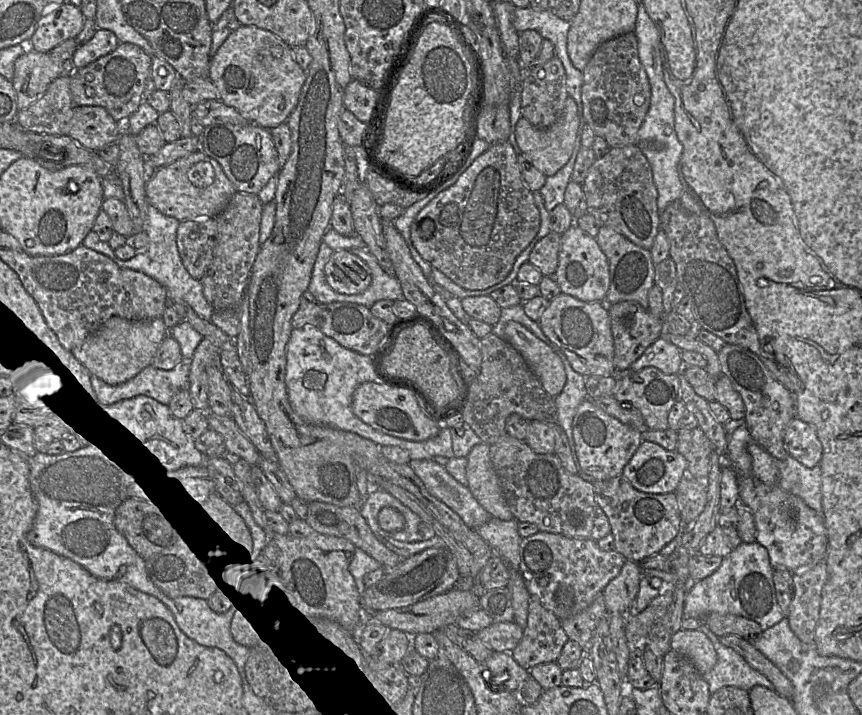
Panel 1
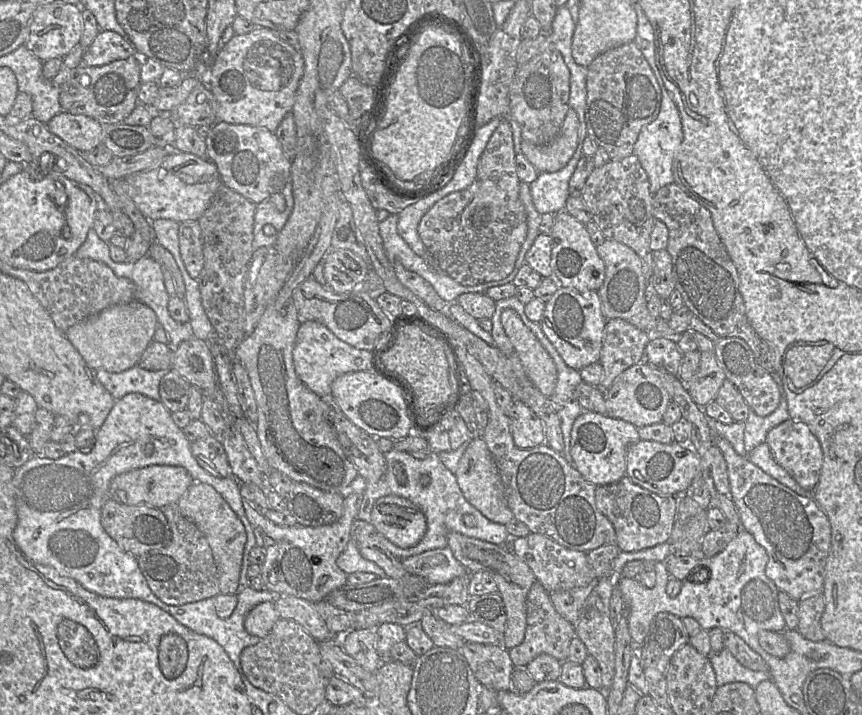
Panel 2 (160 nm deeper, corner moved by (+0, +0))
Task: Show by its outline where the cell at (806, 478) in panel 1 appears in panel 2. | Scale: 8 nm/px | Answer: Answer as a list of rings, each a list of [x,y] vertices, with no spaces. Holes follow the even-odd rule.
[[[766,441],[750,452],[748,454],[748,459],[766,474],[787,486],[797,494],[804,497],[813,497],[813,491],[807,491],[799,486],[789,473],[776,463]]]

